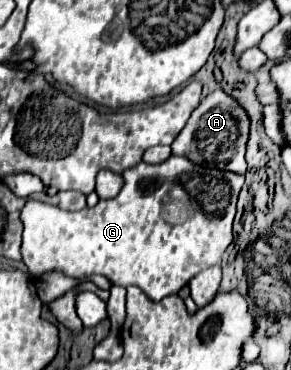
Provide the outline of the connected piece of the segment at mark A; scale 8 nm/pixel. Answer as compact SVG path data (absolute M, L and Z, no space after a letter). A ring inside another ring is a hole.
M223 90L209 92L199 106L193 110L187 126L179 132L175 142L171 144L173 154L189 158L193 164L219 168L235 174L245 174L245 146L249 140L249 114L247 110Z

